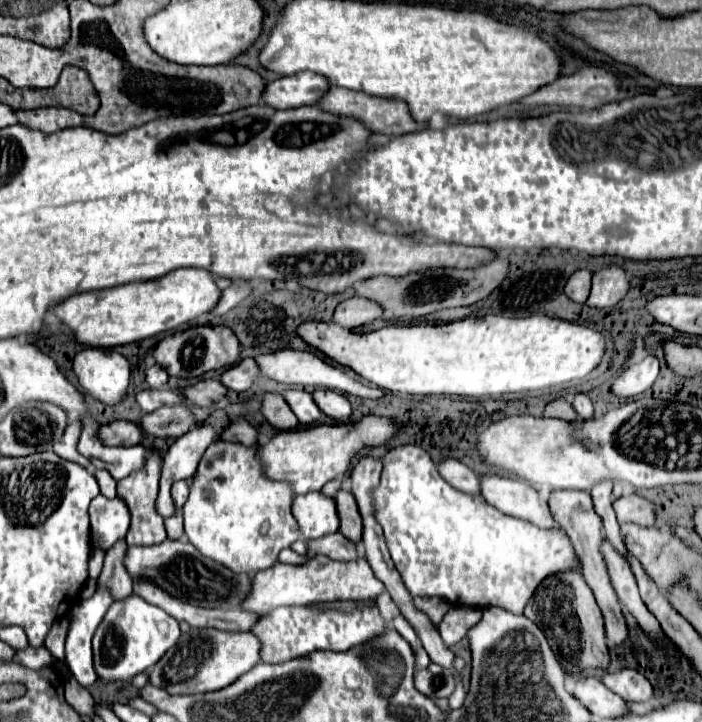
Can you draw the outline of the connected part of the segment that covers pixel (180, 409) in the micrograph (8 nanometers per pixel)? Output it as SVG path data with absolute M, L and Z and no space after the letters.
M185 405L159 407L157 411L141 417L141 427L153 437L181 437L197 425L197 417Z

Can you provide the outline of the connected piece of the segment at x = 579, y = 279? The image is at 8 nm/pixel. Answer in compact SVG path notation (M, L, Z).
M575 271L565 285L565 295L575 303L585 303L591 289L591 271Z

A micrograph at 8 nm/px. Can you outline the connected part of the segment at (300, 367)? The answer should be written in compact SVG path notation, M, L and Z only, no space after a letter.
M283 349L283 351L275 351L269 355L259 355L257 363L261 367L261 375L275 379L277 383L283 385L301 385L301 387L327 387L327 389L335 389L341 393L351 393L363 399L379 399L383 395L383 389L369 385L369 383L361 383L357 379L353 379L351 375L347 375L343 369L327 363L325 359L317 357L311 351L297 351L297 349Z

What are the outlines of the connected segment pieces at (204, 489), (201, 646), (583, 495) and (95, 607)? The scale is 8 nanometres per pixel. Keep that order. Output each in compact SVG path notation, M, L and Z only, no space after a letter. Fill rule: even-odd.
M213 443L199 467L187 503L183 505L185 535L201 555L225 565L233 573L257 573L277 563L281 549L301 537L291 515L293 493L287 483L269 481L257 461L257 447Z
M189 629L173 649L149 671L149 685L161 687L171 695L193 695L223 689L259 663L261 643L251 631L227 633L217 629Z
M553 491L549 497L549 509L555 517L555 521L559 523L559 527L569 535L569 539L573 541L573 549L577 553L577 561L579 561L579 569L587 581L587 585L593 589L595 599L603 611L605 617L605 635L609 639L609 643L613 645L621 645L627 639L627 623L621 611L621 605L617 601L617 595L609 583L609 575L599 551L601 539L603 539L603 525L601 525L601 517L597 517L595 509L593 509L593 501L591 495L587 491Z
M97 587L93 597L77 603L71 609L71 627L65 643L65 663L77 683L83 687L89 687L97 681L97 673L93 669L91 639L111 603L111 595L105 589Z

